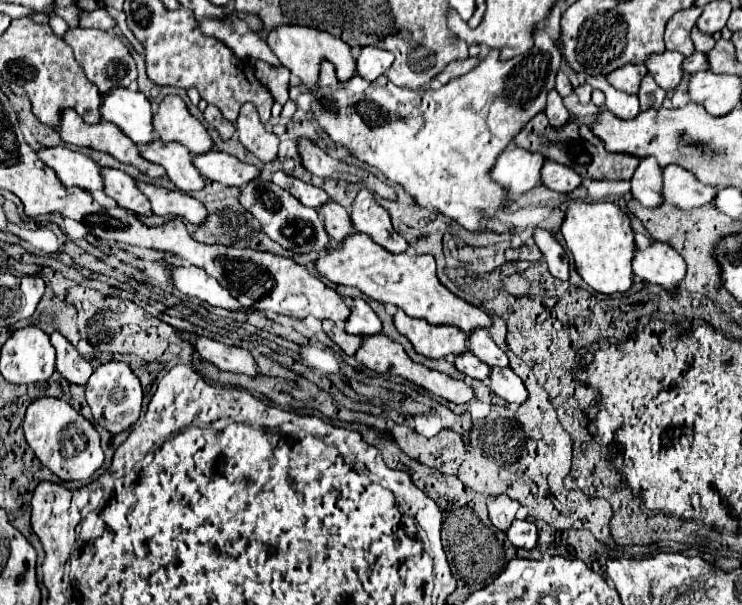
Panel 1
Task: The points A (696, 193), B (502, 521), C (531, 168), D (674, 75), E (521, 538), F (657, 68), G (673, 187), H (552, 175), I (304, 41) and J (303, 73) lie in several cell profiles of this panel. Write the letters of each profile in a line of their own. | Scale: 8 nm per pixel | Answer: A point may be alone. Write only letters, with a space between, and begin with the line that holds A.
A G
B
C
D F
E
H
I J

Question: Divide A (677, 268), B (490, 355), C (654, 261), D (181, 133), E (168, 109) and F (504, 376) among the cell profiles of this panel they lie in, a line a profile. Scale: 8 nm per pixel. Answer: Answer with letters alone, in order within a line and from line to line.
A C
B
D E
F

